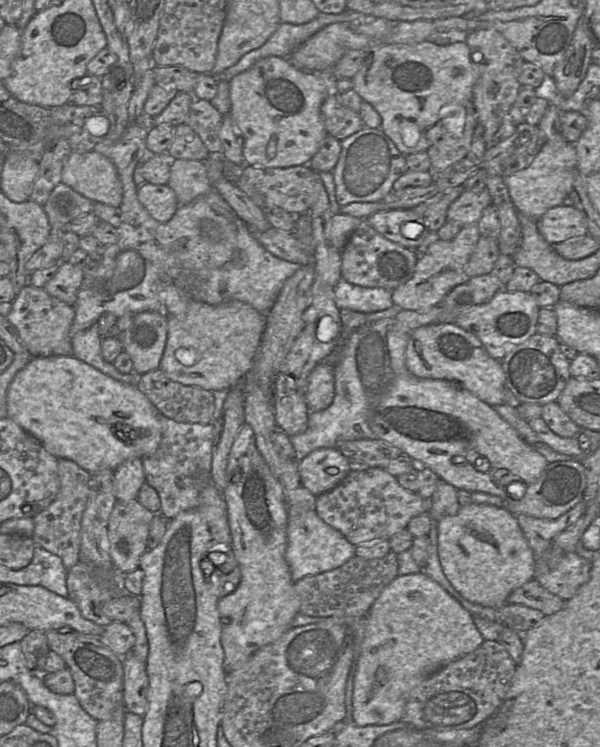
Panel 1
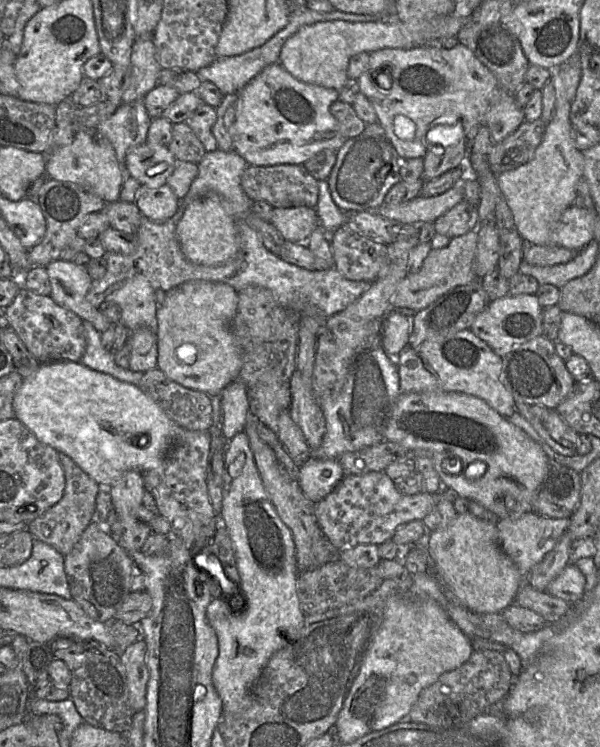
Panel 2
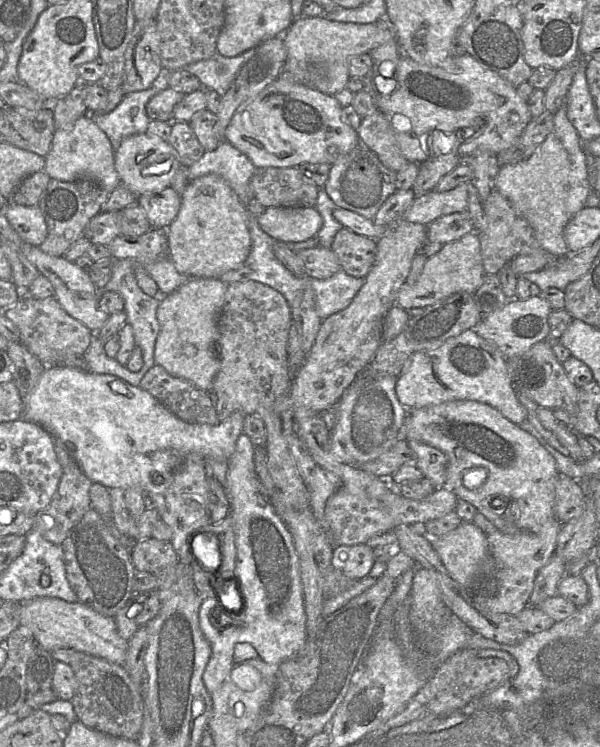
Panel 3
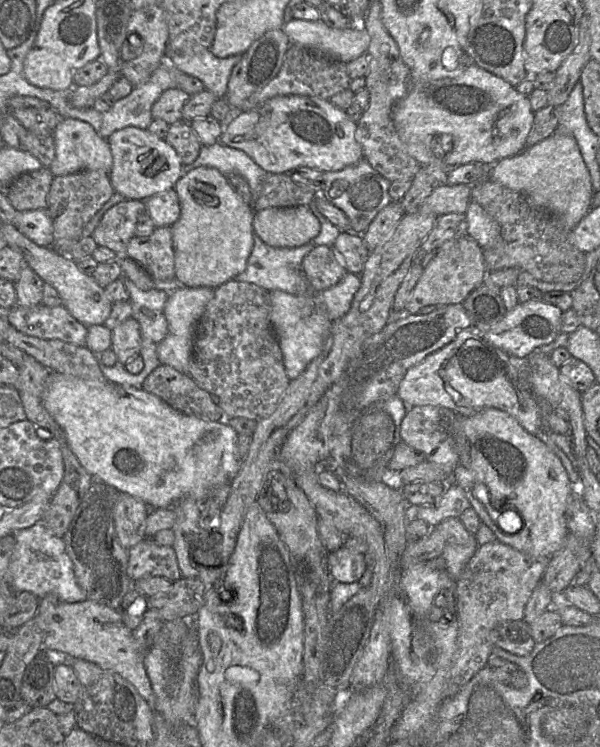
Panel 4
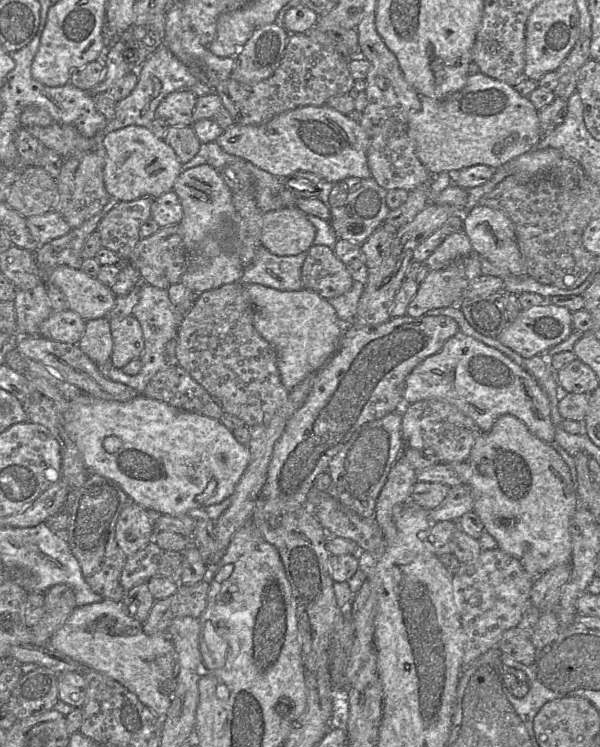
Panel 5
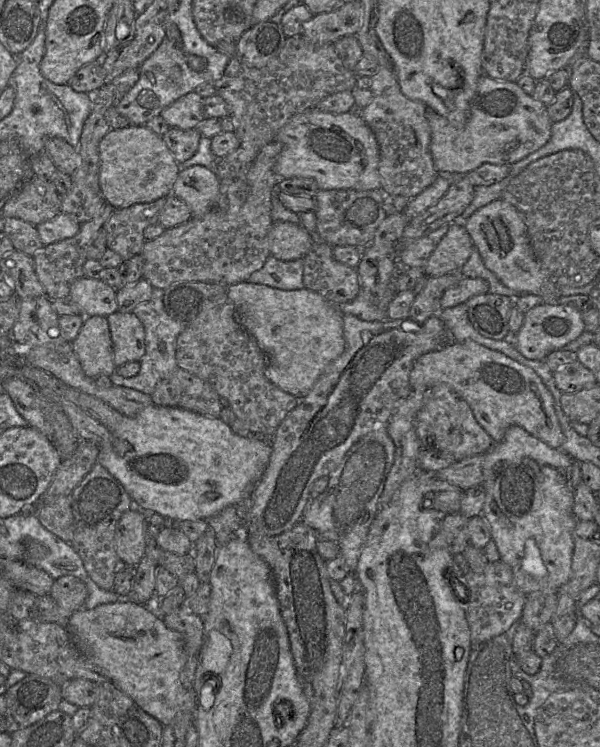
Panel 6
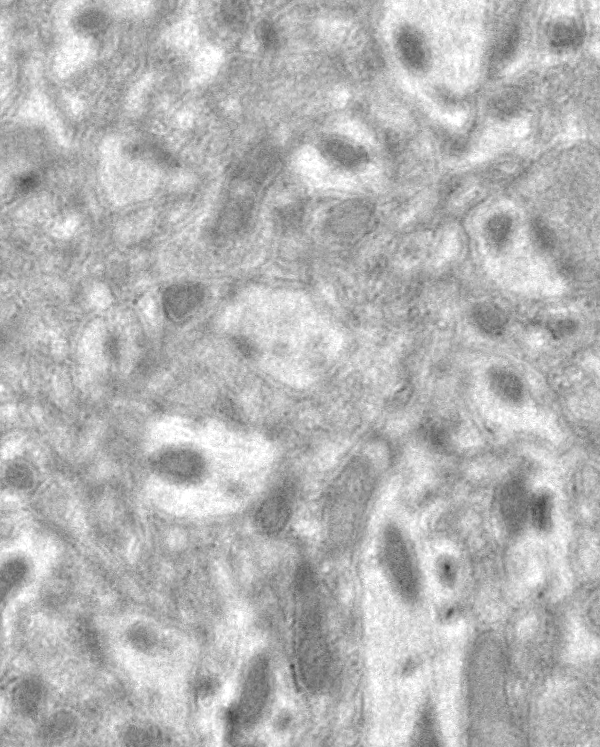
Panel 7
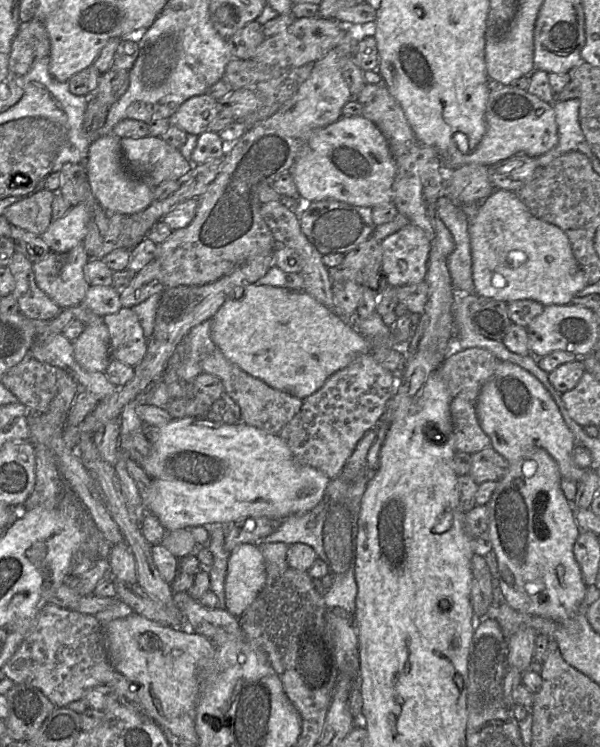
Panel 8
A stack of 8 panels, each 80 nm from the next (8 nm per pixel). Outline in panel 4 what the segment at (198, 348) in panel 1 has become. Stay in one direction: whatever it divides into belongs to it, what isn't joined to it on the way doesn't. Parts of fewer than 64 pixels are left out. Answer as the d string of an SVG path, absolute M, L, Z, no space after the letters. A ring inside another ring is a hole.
M181 286L169 293L164 306L164 315L168 323L168 334L157 348L158 359L162 365L171 366L181 373L188 374L196 327L206 305L214 296L214 289L211 287Z

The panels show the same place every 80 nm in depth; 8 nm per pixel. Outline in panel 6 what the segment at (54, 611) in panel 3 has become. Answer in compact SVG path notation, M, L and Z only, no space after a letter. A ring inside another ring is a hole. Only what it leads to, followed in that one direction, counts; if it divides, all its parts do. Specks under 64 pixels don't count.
M122 598L93 609L81 608L66 622L80 652L99 666L121 691L163 726L182 709L188 692L180 675L185 664L183 636L169 629L152 609Z

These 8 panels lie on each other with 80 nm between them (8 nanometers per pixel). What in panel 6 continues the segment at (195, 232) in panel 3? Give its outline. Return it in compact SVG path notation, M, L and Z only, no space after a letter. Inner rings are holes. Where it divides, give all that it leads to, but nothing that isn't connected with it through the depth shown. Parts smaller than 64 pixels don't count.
M200 165L180 169L172 188L172 194L183 200L192 217L202 217L216 203L220 179L213 170Z

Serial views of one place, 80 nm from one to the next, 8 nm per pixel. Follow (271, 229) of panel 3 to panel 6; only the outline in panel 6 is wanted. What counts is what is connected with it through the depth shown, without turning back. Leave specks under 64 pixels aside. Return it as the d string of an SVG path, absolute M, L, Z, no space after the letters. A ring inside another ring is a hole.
M275 221L268 233L268 244L275 258L291 261L307 255L313 238L301 224Z

